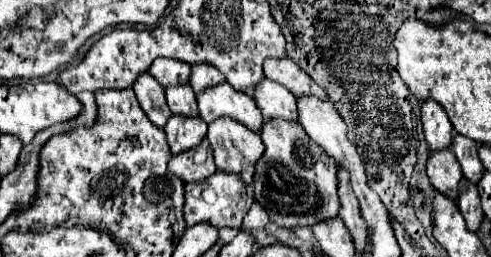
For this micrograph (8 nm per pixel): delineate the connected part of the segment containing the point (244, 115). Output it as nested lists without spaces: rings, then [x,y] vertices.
[[[227,82],[205,90],[205,94],[197,96],[197,104],[199,104],[199,116],[207,124],[215,122],[217,118],[229,116],[245,124],[249,130],[261,132],[263,116],[255,98],[245,92],[235,90]]]

